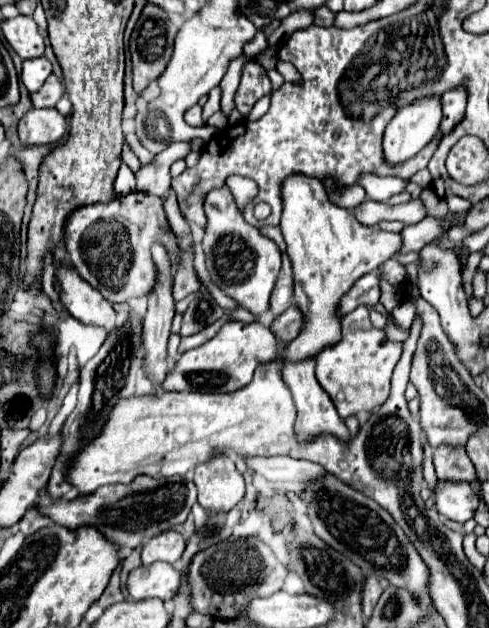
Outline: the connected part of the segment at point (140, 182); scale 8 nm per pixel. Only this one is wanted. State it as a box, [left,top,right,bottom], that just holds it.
[135,142,191,196]

